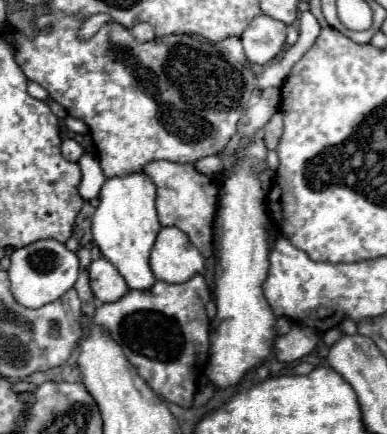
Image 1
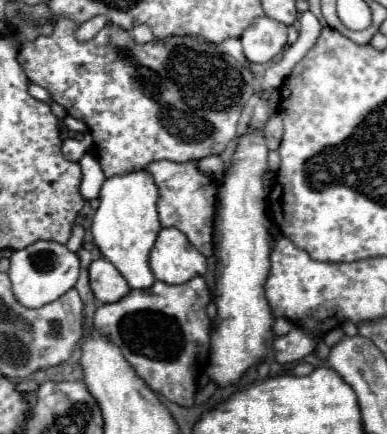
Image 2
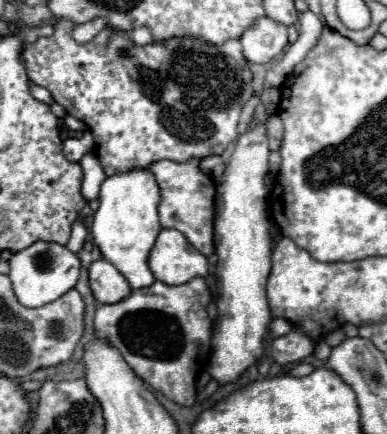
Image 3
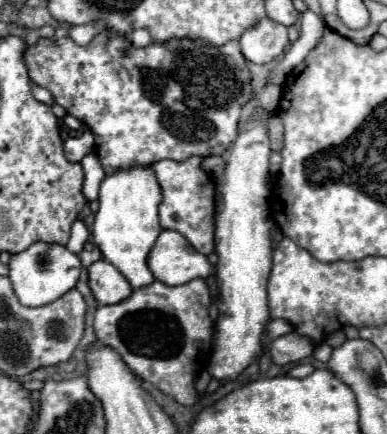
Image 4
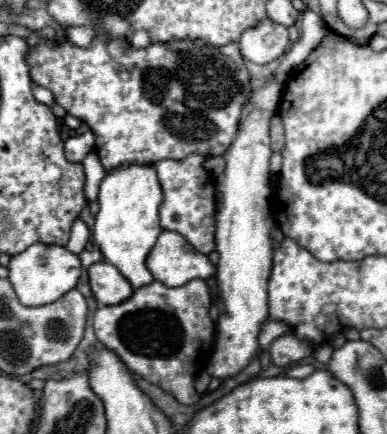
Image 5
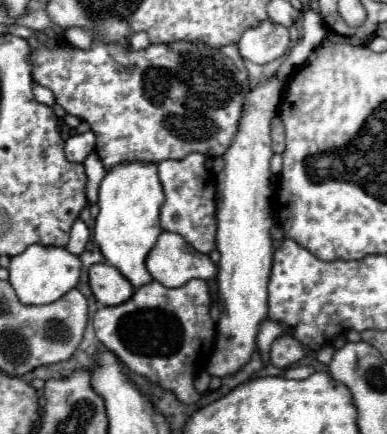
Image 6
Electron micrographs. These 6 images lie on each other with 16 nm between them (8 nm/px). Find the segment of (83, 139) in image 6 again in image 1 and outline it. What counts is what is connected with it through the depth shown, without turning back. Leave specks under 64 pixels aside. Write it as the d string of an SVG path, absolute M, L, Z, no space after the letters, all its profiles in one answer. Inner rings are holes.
M64 140L62 146L60 146L60 150L62 150L62 156L66 160L70 160L70 162L78 162L80 156L84 154L84 146L78 144L76 140Z

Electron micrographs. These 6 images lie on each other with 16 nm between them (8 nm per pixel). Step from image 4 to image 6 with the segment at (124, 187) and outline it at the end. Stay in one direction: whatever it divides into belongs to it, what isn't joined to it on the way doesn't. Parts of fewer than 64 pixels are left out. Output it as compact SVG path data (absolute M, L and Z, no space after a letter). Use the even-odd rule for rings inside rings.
M128 162L114 166L100 184L98 206L100 212L94 224L94 240L100 246L106 262L116 266L120 274L134 286L140 288L152 282L146 270L146 256L160 236L160 206L164 202L162 184L158 180L156 164L152 162Z

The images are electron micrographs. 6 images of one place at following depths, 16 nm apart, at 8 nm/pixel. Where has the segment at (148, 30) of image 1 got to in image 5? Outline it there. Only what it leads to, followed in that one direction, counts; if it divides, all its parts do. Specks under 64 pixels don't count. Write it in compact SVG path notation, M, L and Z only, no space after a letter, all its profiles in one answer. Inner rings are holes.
M136 30L130 34L130 42L134 48L146 48L150 44L150 36L146 30Z

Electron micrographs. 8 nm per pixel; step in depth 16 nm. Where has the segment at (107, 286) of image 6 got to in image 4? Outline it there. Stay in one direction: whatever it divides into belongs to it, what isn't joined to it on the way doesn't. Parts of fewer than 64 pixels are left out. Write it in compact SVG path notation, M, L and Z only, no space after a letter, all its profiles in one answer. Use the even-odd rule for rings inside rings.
M106 260L94 262L90 268L90 288L100 304L118 304L128 298L132 288L128 280Z

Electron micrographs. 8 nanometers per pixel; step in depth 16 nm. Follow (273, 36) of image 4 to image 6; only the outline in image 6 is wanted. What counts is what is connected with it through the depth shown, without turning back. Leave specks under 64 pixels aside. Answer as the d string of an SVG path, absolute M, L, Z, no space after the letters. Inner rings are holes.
M262 20L258 26L248 28L240 42L240 54L244 60L250 60L254 64L266 64L286 54L290 48L290 36L288 28L272 22Z

